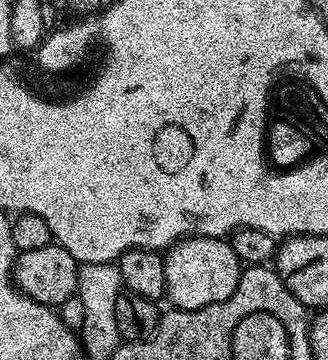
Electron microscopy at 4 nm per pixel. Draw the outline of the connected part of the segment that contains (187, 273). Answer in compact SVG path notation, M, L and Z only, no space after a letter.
M189 236L167 249L164 256L166 266L166 296L180 310L205 308L218 302L226 302L240 281L242 265L238 254L234 254L227 239L215 236Z

